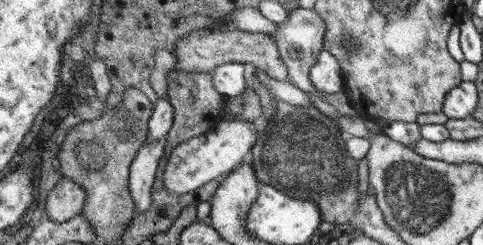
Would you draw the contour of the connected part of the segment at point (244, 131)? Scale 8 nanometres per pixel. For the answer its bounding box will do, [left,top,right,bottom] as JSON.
[165,119,259,195]

